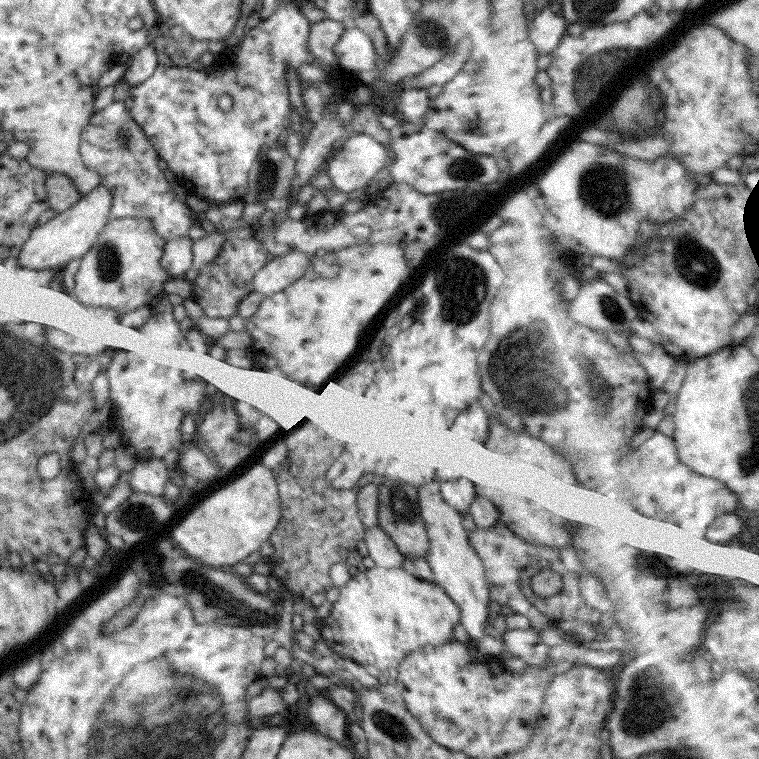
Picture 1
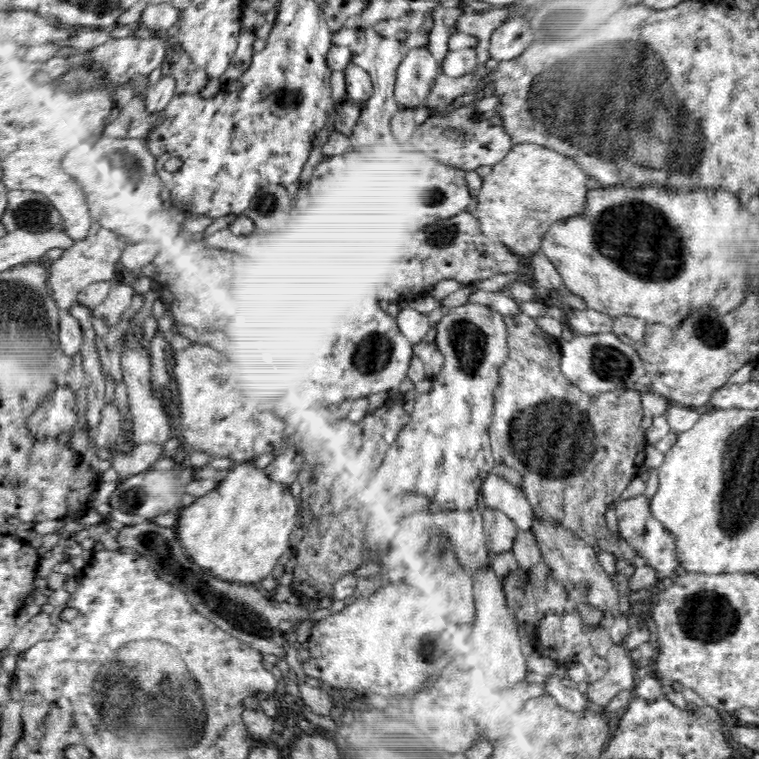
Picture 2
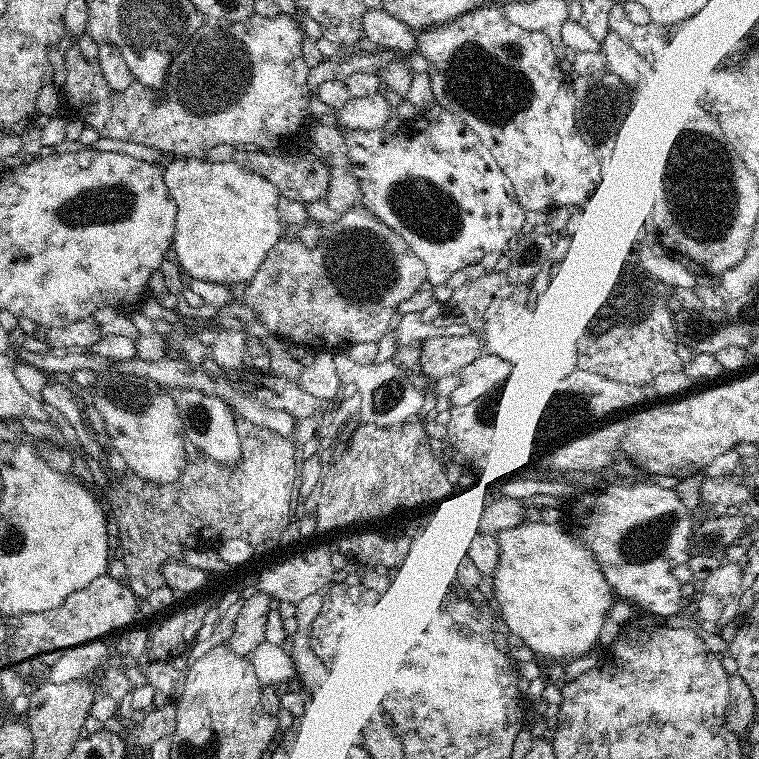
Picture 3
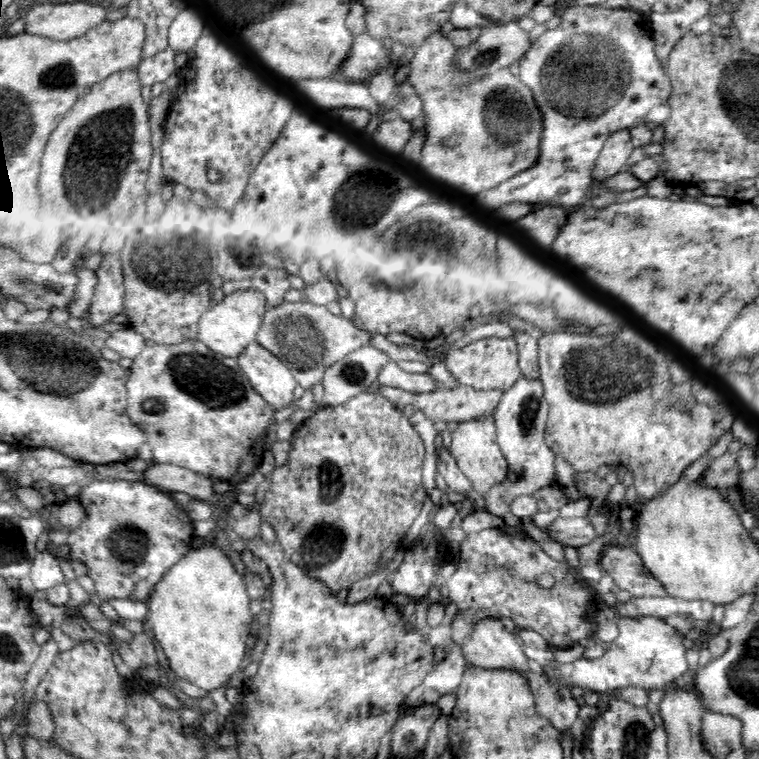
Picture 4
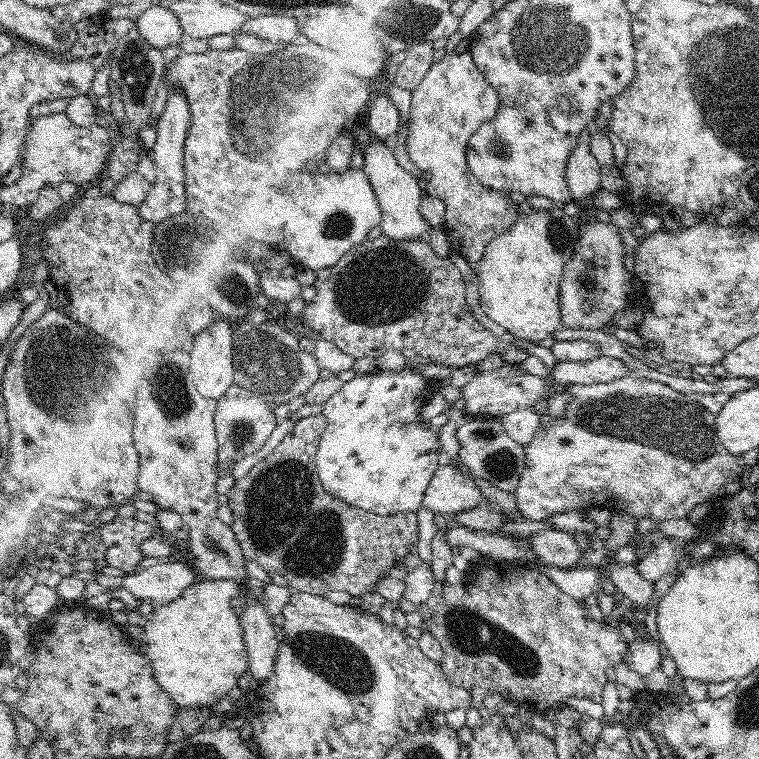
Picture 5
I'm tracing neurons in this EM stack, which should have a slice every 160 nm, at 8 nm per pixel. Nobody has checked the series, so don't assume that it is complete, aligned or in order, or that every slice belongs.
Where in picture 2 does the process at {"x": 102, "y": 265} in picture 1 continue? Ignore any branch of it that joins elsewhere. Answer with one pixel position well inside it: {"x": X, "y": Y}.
{"x": 92, "y": 259}

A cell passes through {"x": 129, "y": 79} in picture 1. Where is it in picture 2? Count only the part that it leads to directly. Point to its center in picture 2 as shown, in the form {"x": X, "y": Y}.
{"x": 157, "y": 96}

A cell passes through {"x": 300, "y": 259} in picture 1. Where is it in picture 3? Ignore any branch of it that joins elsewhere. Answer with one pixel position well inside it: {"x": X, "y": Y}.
{"x": 513, "y": 333}

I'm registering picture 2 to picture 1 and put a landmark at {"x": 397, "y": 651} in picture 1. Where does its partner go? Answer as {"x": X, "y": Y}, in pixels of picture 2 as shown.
{"x": 413, "y": 667}

